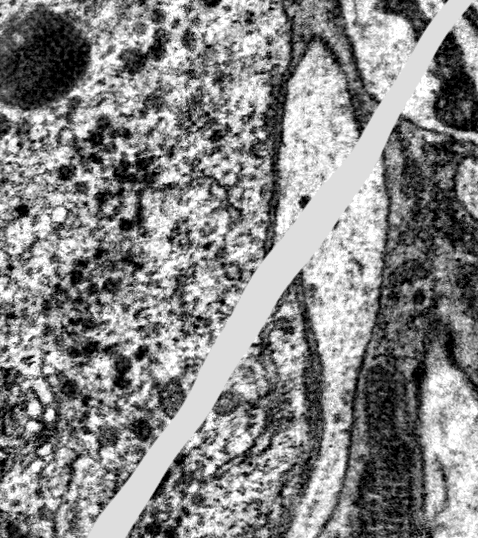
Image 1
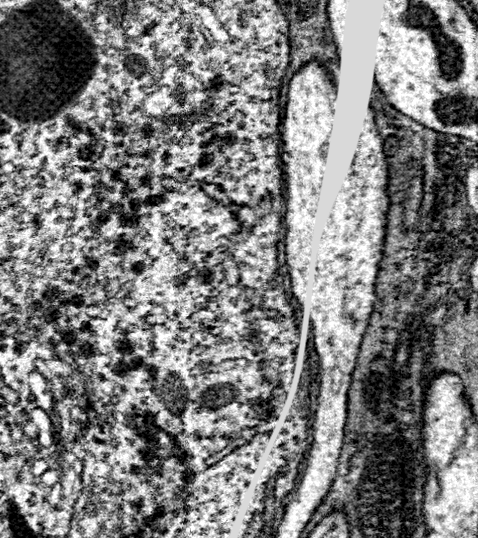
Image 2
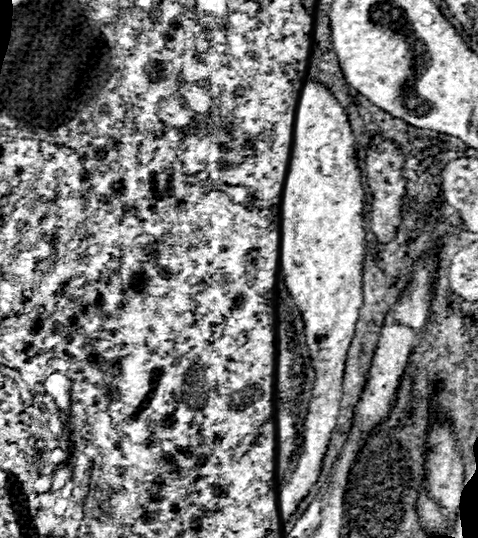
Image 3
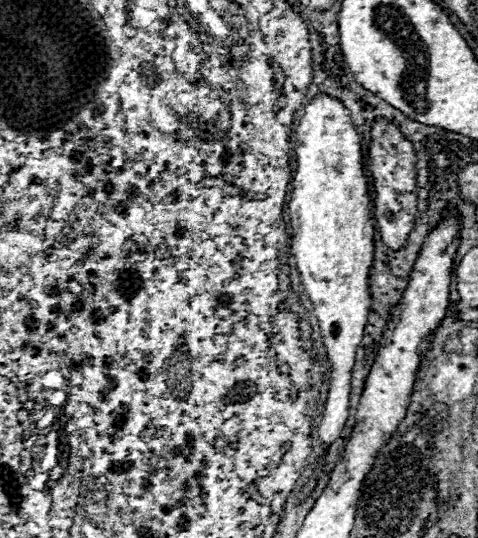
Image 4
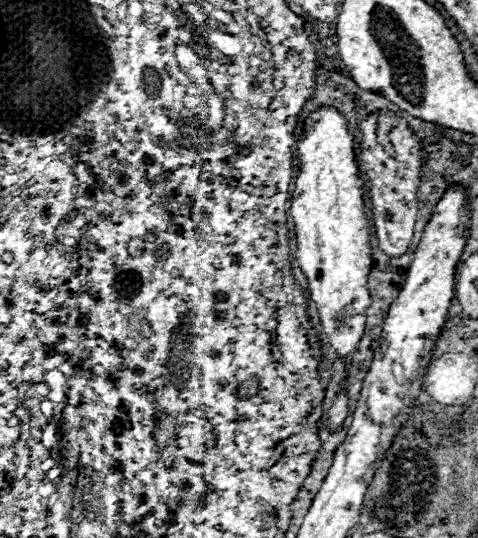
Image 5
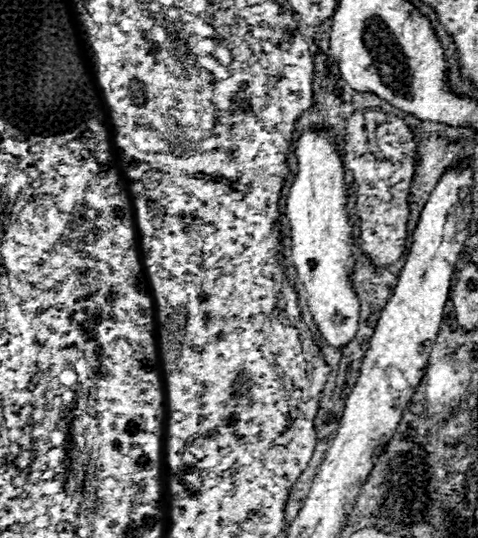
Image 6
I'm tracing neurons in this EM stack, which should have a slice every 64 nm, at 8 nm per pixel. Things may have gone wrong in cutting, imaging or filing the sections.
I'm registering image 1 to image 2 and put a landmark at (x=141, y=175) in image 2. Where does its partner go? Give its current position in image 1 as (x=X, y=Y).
(x=145, y=174)

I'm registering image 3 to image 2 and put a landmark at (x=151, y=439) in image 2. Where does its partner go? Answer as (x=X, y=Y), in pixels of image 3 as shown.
(x=170, y=442)

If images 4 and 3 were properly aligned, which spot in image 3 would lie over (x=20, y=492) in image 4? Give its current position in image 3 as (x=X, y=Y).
(x=24, y=492)

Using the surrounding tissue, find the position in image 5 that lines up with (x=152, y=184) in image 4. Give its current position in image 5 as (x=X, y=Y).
(x=152, y=184)

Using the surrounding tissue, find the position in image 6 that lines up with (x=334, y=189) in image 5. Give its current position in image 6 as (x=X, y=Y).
(x=325, y=191)

